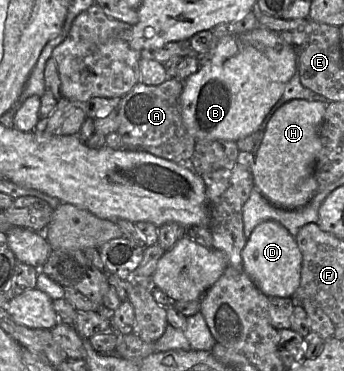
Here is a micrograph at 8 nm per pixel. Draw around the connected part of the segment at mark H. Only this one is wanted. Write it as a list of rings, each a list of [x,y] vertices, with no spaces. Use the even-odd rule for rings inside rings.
[[[292,99],[269,120],[250,168],[255,188],[274,206],[285,210],[305,207],[318,192],[314,169],[320,152],[319,128],[327,103]]]

